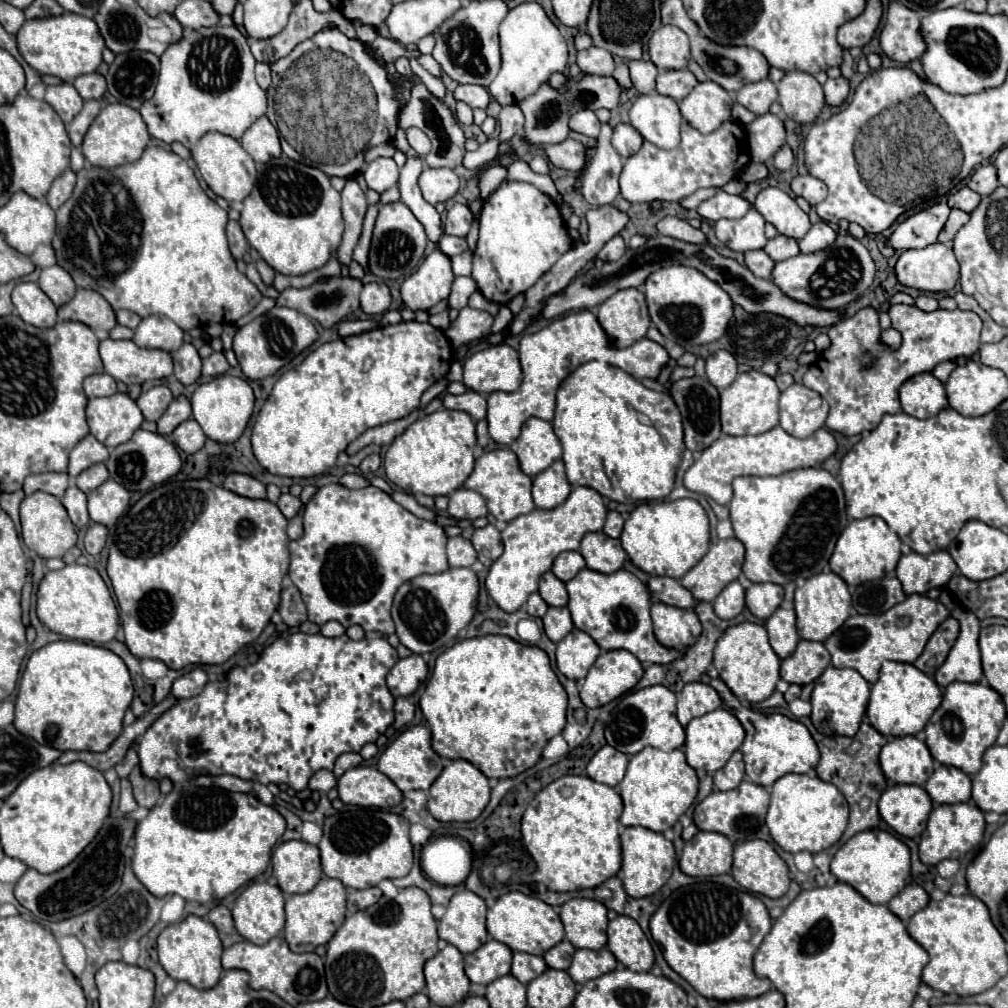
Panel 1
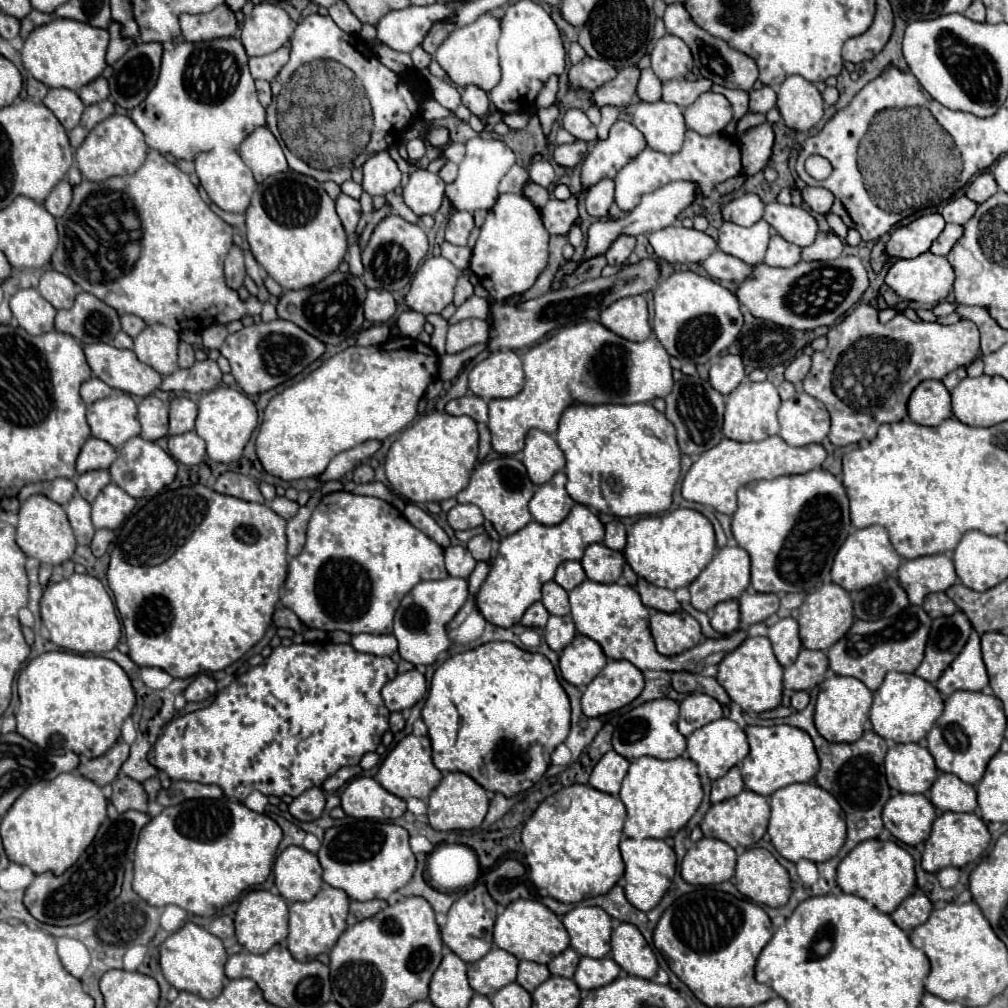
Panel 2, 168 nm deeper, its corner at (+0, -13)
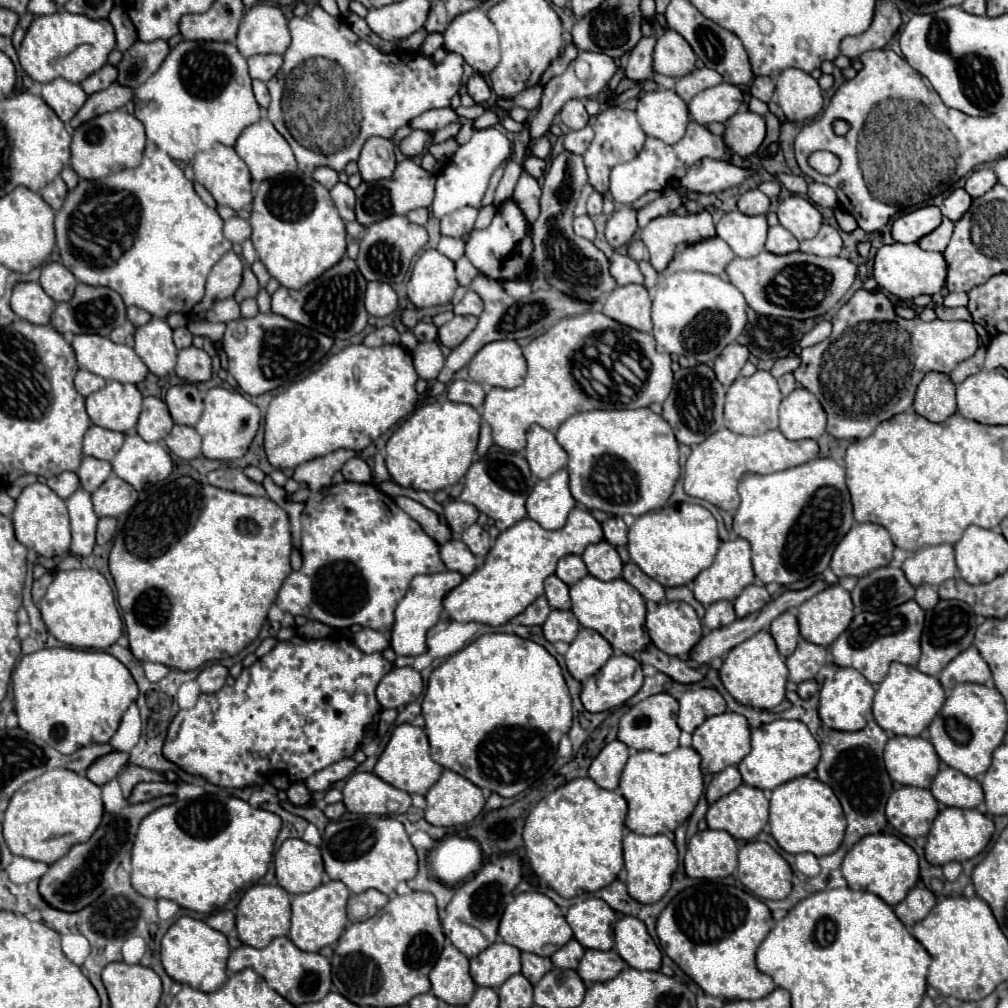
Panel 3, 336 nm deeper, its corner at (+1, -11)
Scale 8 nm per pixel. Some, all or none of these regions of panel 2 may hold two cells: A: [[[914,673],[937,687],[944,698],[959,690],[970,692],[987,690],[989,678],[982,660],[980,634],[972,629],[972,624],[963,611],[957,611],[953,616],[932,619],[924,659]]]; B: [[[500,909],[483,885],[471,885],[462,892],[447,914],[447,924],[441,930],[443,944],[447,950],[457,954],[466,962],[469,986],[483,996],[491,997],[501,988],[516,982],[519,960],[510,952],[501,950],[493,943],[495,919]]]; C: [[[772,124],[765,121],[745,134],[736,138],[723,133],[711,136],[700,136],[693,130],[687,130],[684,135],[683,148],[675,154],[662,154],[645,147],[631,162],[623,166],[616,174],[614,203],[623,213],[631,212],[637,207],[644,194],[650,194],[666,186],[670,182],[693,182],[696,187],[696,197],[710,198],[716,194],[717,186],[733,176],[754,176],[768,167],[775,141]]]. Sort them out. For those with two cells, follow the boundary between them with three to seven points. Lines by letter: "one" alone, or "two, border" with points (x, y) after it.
A: two, border (972, 629), (964, 646), (934, 684)
B: two, border (493, 944), (479, 959), (466, 963)
C: two, border (737, 138), (740, 156), (743, 174)

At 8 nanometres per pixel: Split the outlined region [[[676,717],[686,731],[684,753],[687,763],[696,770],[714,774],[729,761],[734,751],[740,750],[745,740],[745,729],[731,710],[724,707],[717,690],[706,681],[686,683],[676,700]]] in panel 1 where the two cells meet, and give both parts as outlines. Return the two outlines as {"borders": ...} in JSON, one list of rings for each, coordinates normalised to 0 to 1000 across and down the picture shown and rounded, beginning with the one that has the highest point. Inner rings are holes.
{"borders":[[[[700,676],[681,678],[671,694],[671,711],[677,720],[718,700],[711,685]]],[[[718,700],[709,703],[709,705],[704,705],[696,711],[686,713],[684,718],[679,720],[679,723],[681,725],[681,735],[678,744],[682,757],[688,763],[699,764],[703,768],[708,768],[715,761],[718,761],[725,748],[734,744],[740,731],[739,723],[735,720],[733,713]]]]}

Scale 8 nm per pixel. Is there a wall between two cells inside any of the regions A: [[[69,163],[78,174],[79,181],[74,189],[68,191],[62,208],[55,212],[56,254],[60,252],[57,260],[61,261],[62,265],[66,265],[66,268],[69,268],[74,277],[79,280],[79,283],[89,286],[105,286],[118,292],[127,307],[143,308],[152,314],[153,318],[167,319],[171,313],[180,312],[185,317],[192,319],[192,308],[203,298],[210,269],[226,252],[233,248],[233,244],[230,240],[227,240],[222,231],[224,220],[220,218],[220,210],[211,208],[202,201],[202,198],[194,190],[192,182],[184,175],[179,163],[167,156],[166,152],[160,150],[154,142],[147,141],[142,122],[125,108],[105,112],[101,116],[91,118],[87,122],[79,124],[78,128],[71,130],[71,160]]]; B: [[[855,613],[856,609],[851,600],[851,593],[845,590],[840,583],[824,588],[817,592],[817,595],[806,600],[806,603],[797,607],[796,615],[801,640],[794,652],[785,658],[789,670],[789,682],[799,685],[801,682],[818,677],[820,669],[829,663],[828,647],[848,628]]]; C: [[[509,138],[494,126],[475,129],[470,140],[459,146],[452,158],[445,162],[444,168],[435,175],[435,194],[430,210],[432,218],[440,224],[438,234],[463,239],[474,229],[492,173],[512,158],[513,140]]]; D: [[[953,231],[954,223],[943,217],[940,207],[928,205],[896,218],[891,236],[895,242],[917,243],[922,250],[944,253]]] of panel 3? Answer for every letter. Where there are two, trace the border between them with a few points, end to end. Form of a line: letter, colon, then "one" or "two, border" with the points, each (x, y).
A: two, border (147, 141), (141, 160), (134, 167), (123, 168), (97, 179), (79, 179)
B: two, border (801, 638), (804, 637), (827, 648)
C: two, border (478, 209), (465, 205), (446, 213), (436, 220)
D: two, border (943, 217), (934, 229), (923, 235), (916, 242)

